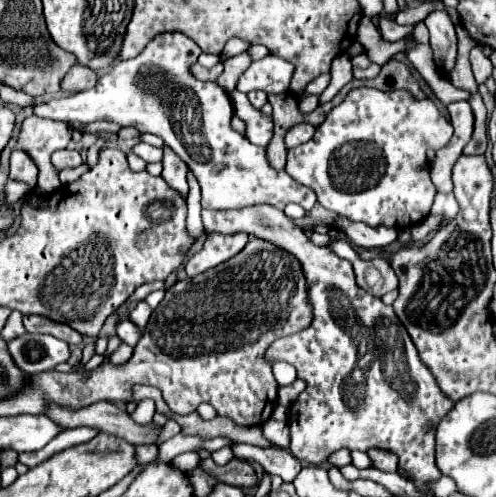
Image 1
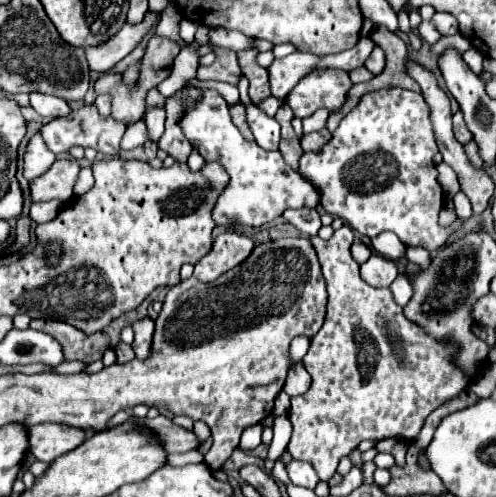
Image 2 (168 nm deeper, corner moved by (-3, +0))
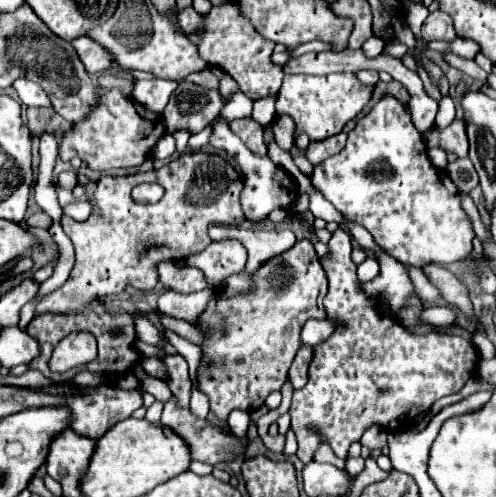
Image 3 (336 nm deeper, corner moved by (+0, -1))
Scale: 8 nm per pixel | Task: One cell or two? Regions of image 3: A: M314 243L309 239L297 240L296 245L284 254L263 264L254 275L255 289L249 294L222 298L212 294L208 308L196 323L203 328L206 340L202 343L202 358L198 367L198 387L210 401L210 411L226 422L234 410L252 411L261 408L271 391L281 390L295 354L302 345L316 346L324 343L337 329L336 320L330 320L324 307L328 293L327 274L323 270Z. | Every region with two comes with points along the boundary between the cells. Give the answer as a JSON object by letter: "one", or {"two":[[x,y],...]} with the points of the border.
{"A":{"two":[[327,318],[308,319],[304,323],[300,331],[302,344]]}}

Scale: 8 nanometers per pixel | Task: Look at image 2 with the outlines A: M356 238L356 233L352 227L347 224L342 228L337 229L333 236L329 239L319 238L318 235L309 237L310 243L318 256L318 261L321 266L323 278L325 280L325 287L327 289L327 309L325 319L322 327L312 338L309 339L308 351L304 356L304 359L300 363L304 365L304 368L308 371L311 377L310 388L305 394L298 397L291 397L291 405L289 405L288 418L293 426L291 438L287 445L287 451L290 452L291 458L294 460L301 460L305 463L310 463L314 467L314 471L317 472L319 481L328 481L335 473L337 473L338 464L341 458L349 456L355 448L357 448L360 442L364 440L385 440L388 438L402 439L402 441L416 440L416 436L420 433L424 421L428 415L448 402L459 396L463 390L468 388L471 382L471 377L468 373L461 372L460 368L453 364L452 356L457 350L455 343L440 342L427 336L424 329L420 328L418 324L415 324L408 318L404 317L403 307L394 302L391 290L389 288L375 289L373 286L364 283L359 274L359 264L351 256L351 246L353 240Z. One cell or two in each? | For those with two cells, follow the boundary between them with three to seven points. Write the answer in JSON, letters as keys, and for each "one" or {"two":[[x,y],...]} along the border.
{"A":"one"}

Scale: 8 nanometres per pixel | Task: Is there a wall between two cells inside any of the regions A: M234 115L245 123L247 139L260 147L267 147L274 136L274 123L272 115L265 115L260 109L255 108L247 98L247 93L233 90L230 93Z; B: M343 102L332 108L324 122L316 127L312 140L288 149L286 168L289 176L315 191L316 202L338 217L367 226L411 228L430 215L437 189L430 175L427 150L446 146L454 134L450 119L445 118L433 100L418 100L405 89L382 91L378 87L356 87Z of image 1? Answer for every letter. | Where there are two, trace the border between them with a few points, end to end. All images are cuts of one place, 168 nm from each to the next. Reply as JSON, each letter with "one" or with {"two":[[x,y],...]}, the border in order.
{"A":"one","B":"one"}

